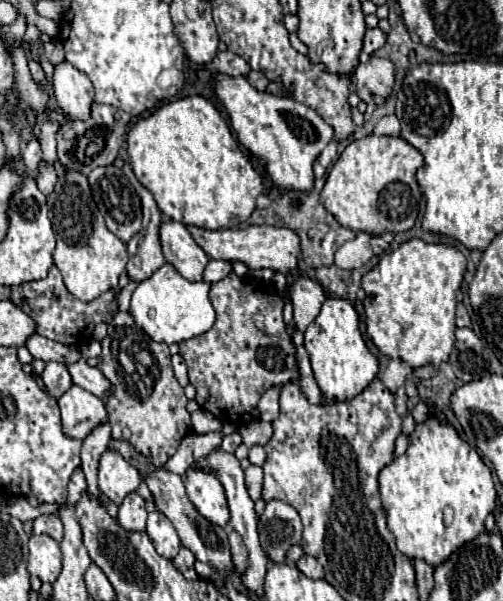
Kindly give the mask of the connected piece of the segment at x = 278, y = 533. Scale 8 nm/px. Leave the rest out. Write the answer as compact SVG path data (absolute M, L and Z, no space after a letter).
M268 501L258 519L260 545L272 563L284 563L292 545L302 541L302 521L294 507L284 501Z

